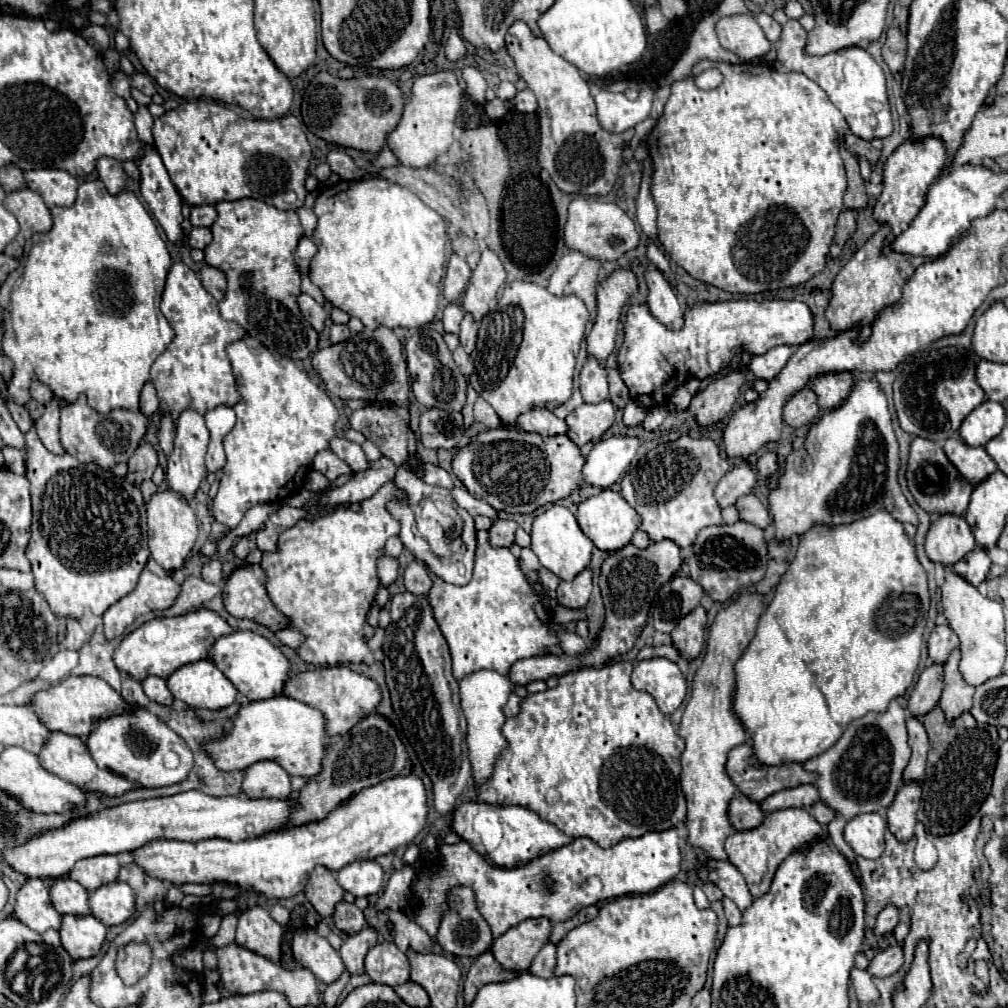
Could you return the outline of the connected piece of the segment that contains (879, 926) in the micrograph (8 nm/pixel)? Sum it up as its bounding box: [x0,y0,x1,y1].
[874,905,900,935]

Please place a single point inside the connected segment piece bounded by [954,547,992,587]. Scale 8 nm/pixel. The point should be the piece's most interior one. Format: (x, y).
(975, 565)

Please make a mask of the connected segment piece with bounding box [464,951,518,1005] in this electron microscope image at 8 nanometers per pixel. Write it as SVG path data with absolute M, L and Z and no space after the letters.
M486 951L482 955L478 955L466 975L464 981L464 999L466 1005L470 1005L478 993L478 989L486 983L496 983L496 981L506 981L506 979L514 979L518 971L508 971L504 969L492 955L492 951Z

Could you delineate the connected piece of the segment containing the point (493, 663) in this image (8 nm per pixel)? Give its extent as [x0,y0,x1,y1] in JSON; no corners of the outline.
[426,531,576,679]

